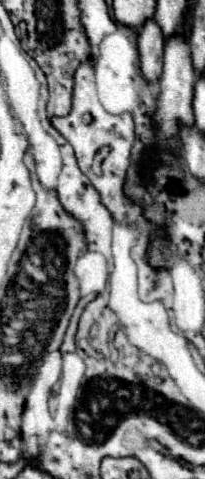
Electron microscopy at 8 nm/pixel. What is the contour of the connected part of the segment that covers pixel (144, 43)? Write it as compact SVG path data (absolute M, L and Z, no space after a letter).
M151 19L139 29L139 57L141 57L141 73L145 81L155 83L161 77L163 69L163 49L165 49L165 39L157 23Z

